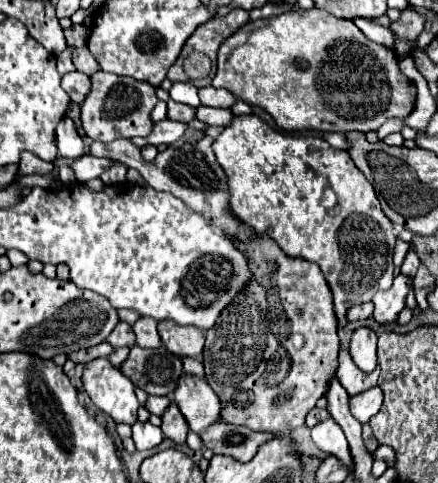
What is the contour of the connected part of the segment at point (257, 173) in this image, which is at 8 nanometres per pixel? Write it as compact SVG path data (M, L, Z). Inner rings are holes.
M239 115L231 121L231 125L227 125L223 129L223 133L215 139L213 143L213 151L217 155L217 161L219 165L223 167L225 175L227 175L227 187L229 187L229 193L231 193L231 209L233 213L243 221L247 223L249 227L253 227L257 233L263 233L263 235L269 235L271 239L277 241L277 245L283 249L285 255L291 255L291 257L305 257L307 261L313 261L321 267L331 291L333 291L333 299L335 299L335 313L337 313L337 319L339 319L339 327L345 327L347 325L347 309L351 305L357 305L357 303L367 303L373 299L373 295L381 289L389 289L391 283L393 283L393 249L395 249L395 227L393 223L385 217L385 213L381 211L381 205L379 205L379 199L377 199L377 193L373 189L373 185L363 177L363 173L359 173L359 169L355 167L355 163L351 161L349 153L347 151L339 151L339 149L333 149L325 139L321 137L313 137L313 135L287 135L287 133L281 133L273 127L269 127L263 119L259 119L257 115Z

